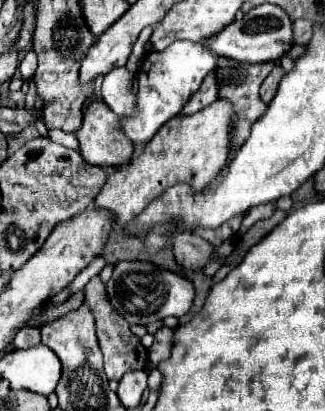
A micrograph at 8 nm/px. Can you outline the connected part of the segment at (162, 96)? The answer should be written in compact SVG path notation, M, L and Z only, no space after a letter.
M176 41L164 51L150 51L138 71L138 95L134 113L118 119L120 131L132 143L148 143L168 119L176 117L182 111L182 107L200 89L204 77L214 65L216 55L212 55L208 49L202 49L202 45L194 41Z

